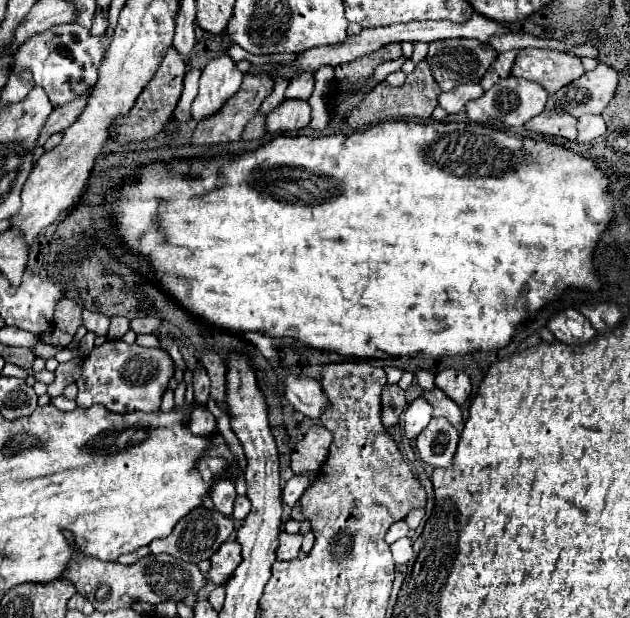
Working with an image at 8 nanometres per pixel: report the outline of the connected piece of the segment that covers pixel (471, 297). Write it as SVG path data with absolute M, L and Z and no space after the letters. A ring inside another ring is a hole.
M382 121L378 125L372 125L364 131L356 131L352 135L324 135L324 137L306 137L306 135L280 135L270 139L268 143L244 151L240 155L216 155L216 157L204 157L204 159L172 159L172 161L158 161L158 163L148 163L148 165L140 165L136 169L138 175L138 183L128 185L128 183L120 183L118 187L112 187L108 191L108 201L106 201L106 213L112 213L110 219L114 221L114 227L122 239L122 243L132 249L132 253L136 253L138 257L146 259L150 263L150 267L154 269L154 279L158 281L158 287L164 289L164 293L176 301L178 305L182 305L186 311L190 311L192 315L202 317L204 321L216 325L216 327L224 327L224 329L234 329L234 331L258 331L264 333L268 337L292 337L308 347L314 349L326 349L326 351L336 351L338 355L344 357L376 357L376 359L384 359L384 357L400 357L400 355L430 355L430 357L442 357L442 355L464 355L464 353L472 353L472 351L488 351L488 349L500 349L504 345L508 345L510 337L516 333L516 327L526 321L528 313L536 313L540 311L544 305L548 305L556 295L560 295L564 289L568 287L584 287L584 289L598 289L600 281L594 275L592 269L592 249L596 245L596 241L600 239L602 231L608 227L610 217L612 217L612 201L610 195L606 193L606 175L602 171L598 171L596 165L592 165L590 159L584 159L576 153L572 153L570 149L564 149L560 145L552 145L544 139L532 139L532 137L516 137L512 133L506 131L498 131L498 129L490 129L486 125L478 125L478 123L440 123L440 121L432 121L432 123L414 123L414 121Z

